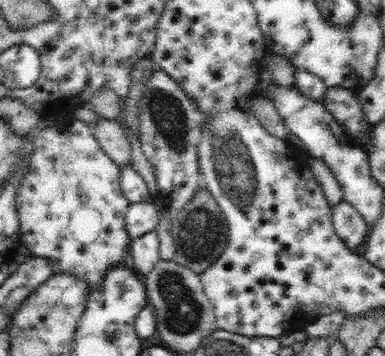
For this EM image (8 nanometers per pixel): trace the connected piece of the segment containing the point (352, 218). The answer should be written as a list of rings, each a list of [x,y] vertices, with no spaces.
[[[343,200],[332,206],[332,225],[345,246],[359,248],[367,240],[367,222],[353,205]]]

